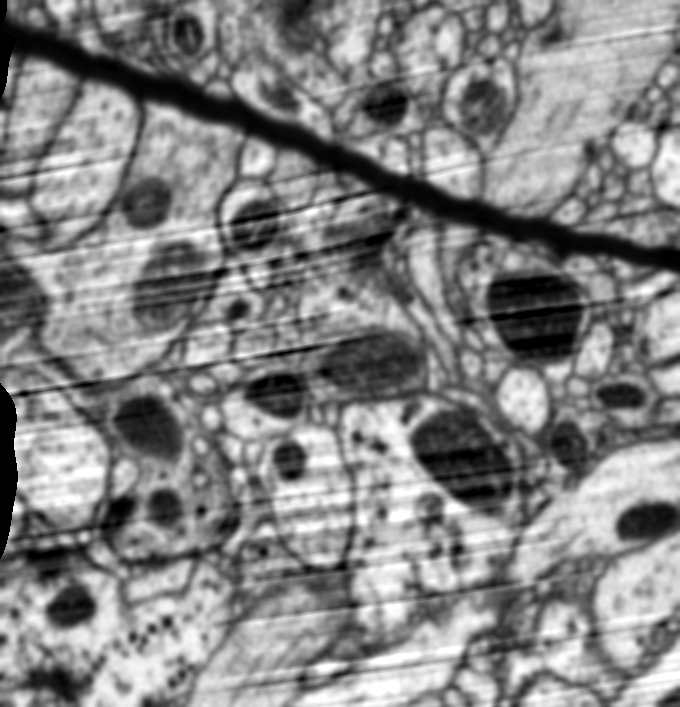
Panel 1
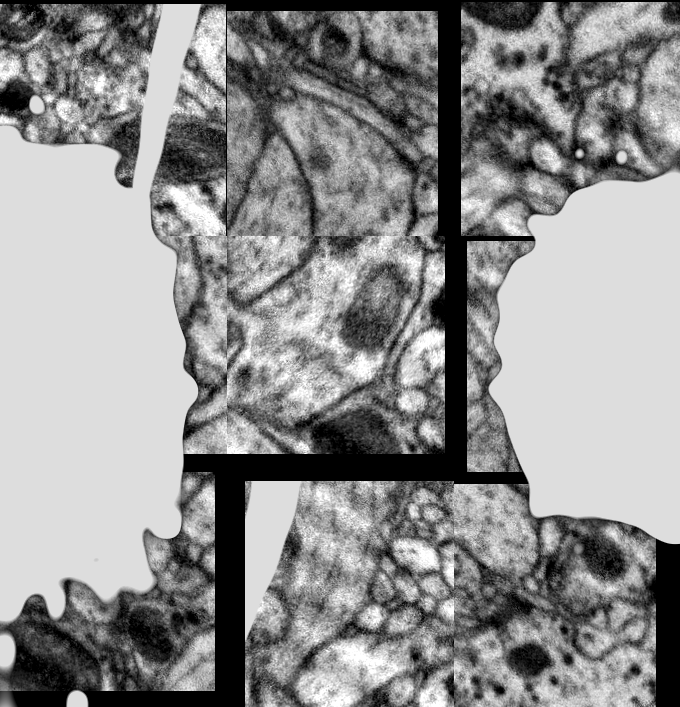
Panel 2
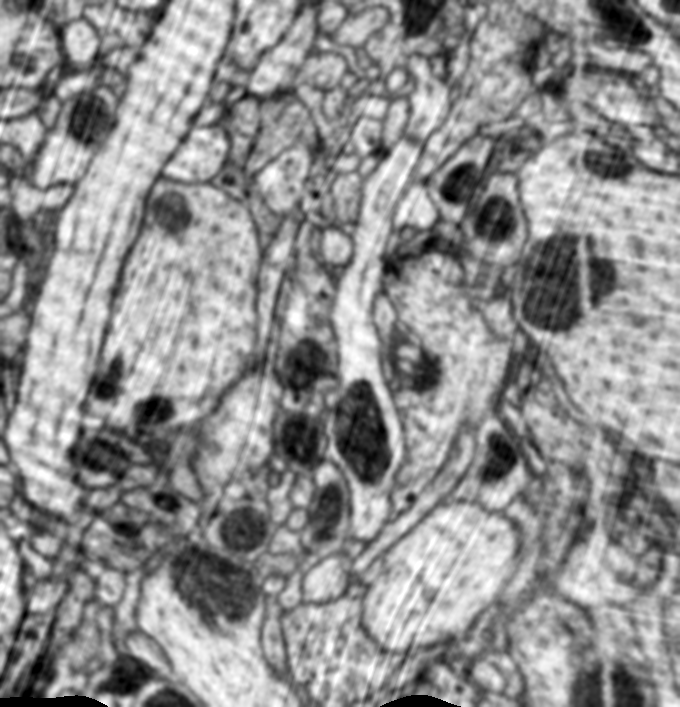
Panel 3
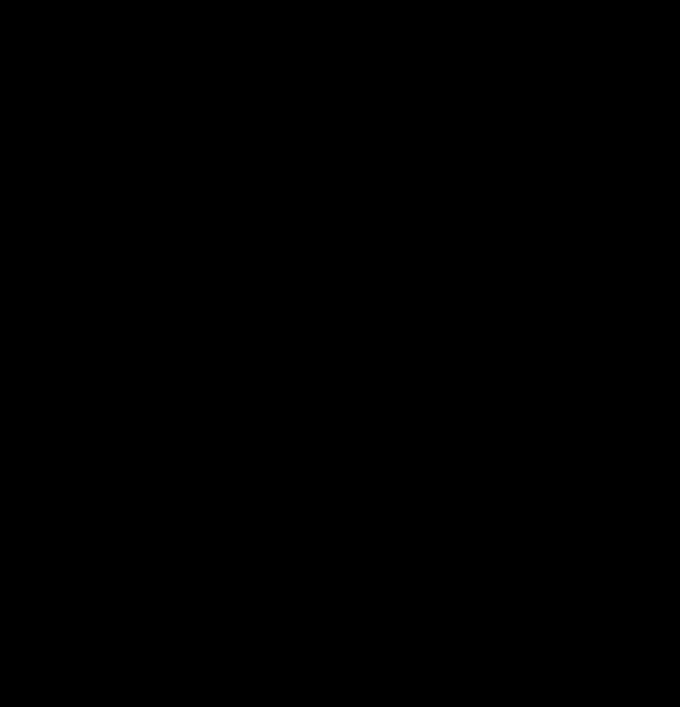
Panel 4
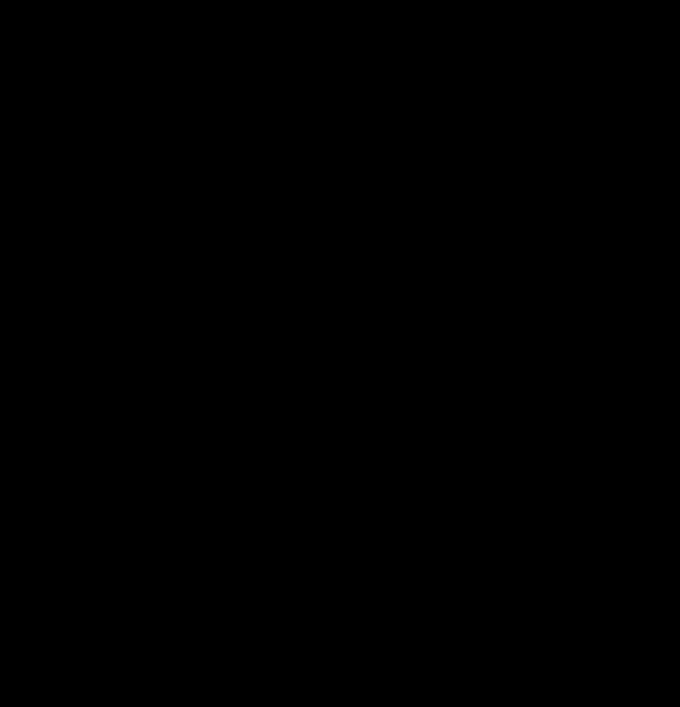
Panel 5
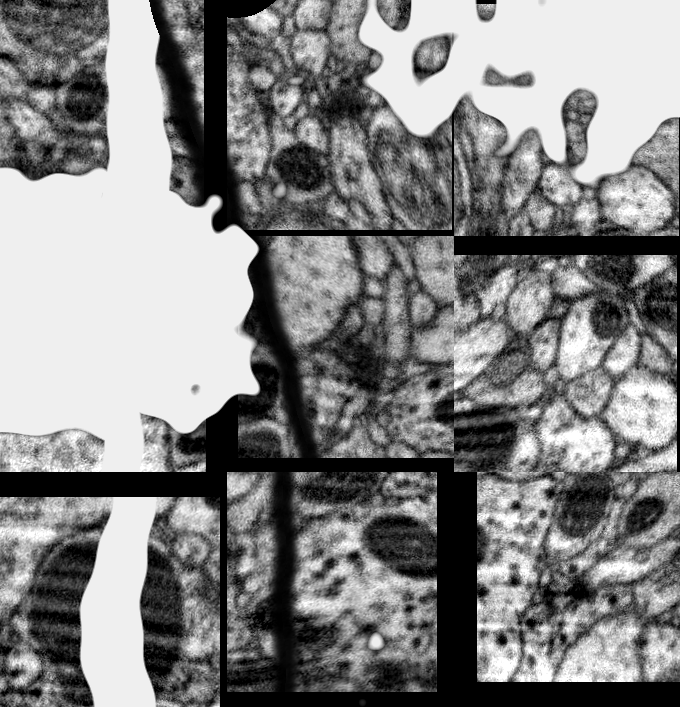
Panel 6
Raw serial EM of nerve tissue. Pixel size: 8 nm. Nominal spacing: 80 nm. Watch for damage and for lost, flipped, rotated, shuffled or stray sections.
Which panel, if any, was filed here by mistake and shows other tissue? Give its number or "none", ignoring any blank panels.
3

